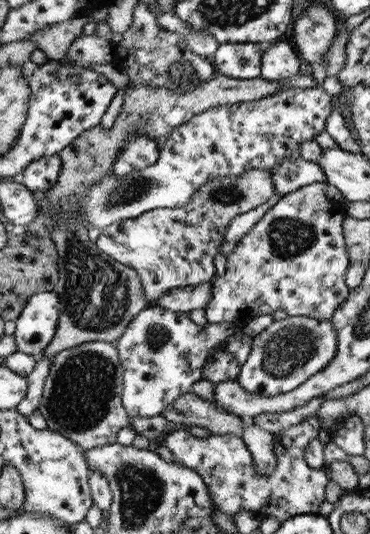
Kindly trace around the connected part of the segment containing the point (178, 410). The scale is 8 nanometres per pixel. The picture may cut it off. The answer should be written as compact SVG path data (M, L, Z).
M193 392L181 395L160 415L177 424L203 427L211 431L211 435L233 433L242 436L242 429L249 421L219 409Z

